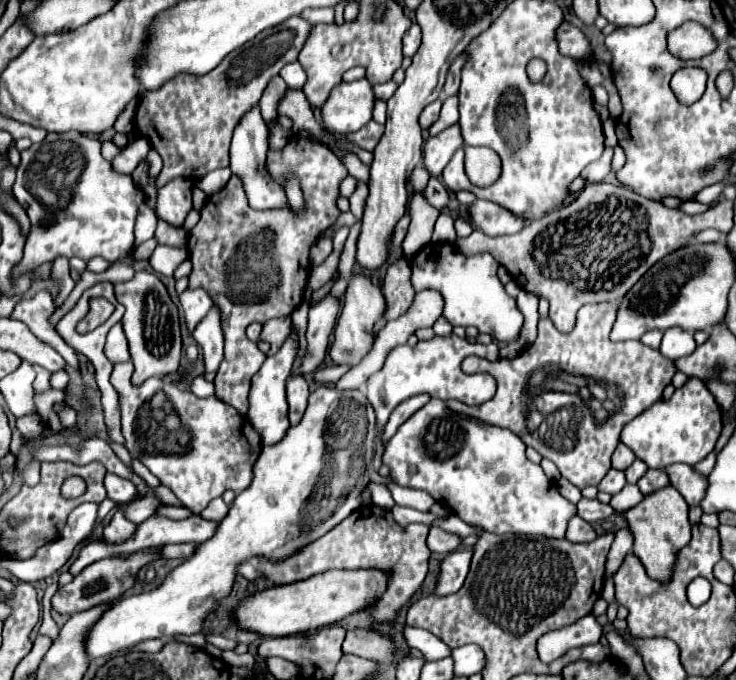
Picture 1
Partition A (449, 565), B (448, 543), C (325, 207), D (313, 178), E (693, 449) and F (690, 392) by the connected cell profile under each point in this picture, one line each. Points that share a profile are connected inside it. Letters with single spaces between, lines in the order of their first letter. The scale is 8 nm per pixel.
A
B
C D
E F

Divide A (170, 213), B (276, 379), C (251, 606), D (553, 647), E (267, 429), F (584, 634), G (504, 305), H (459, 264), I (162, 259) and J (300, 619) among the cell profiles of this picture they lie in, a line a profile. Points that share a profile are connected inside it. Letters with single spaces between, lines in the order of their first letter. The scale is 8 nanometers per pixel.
A
B E
C J
D F
G H
I

